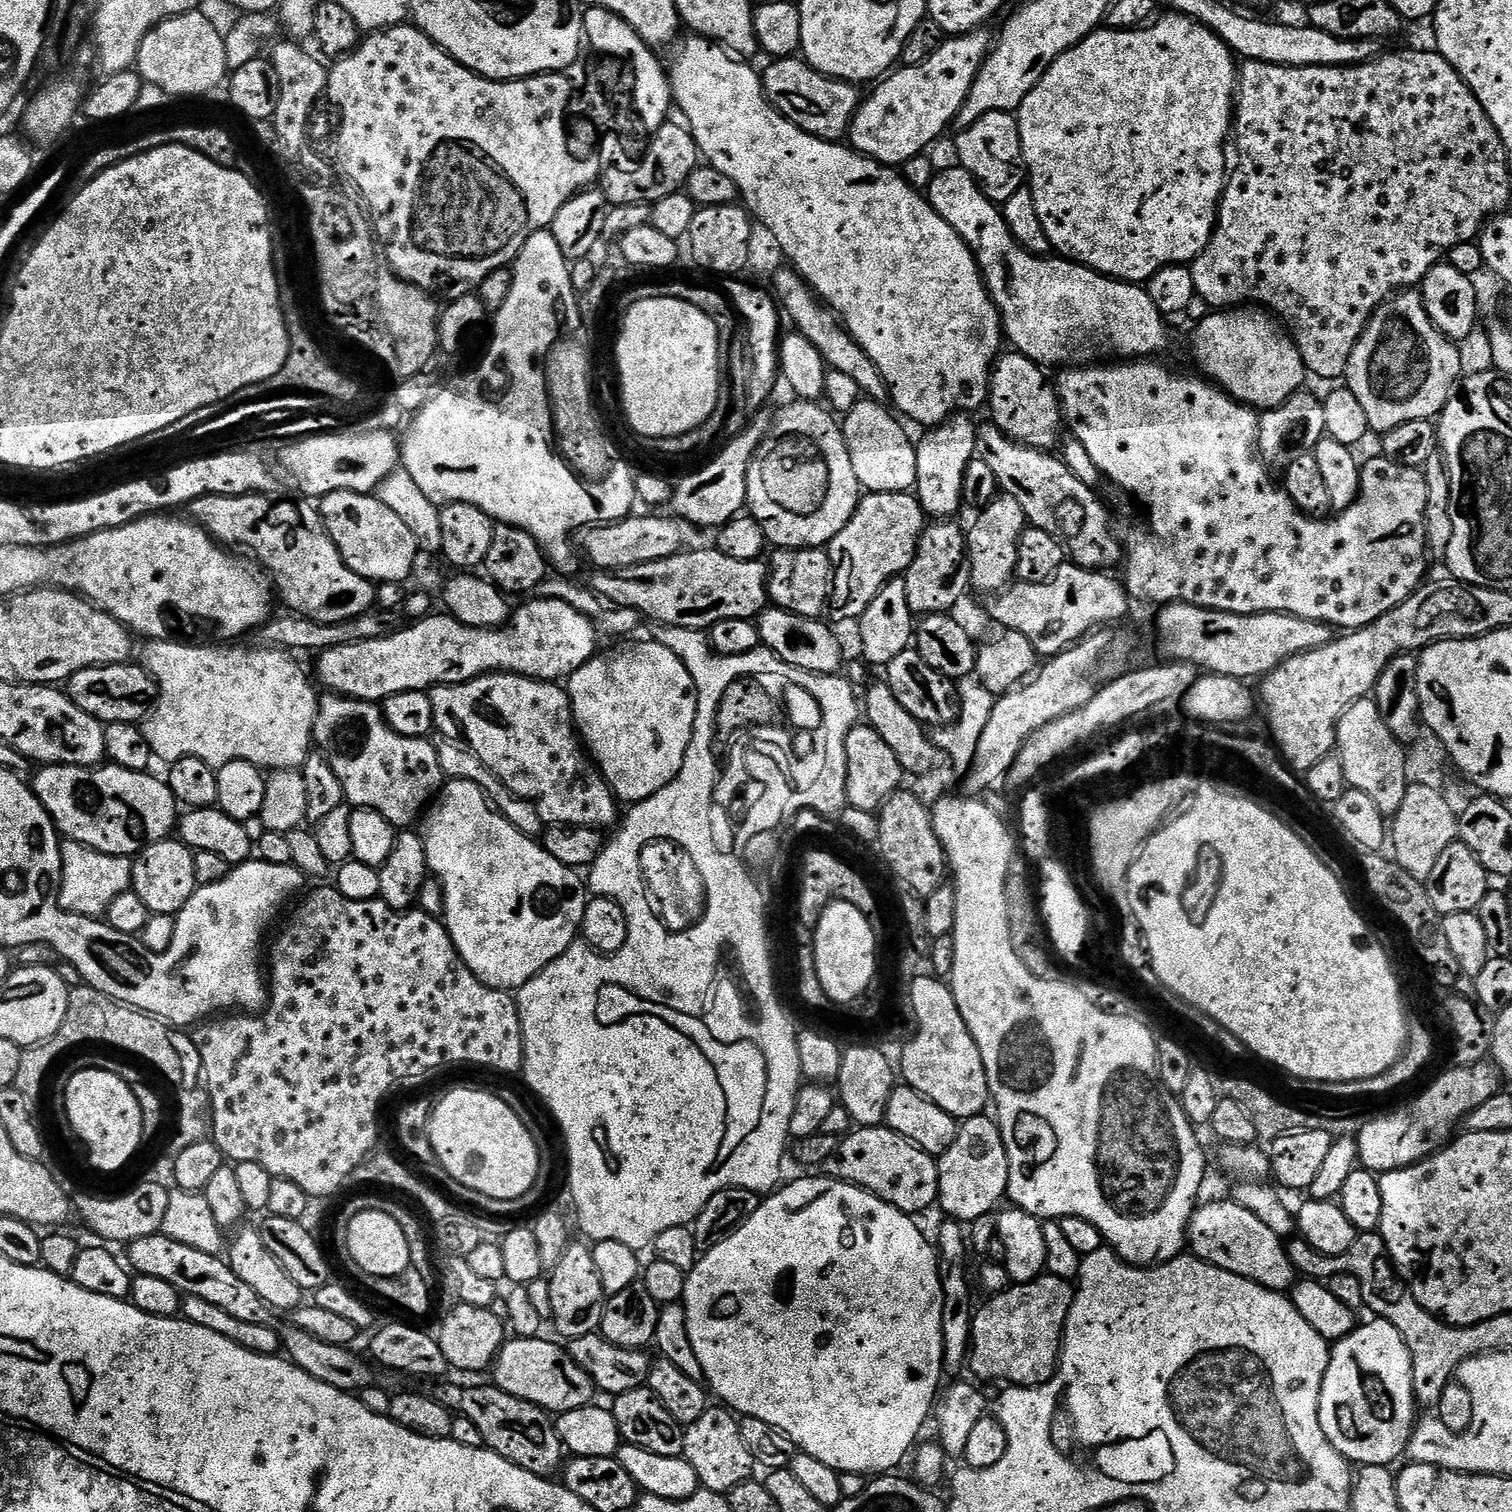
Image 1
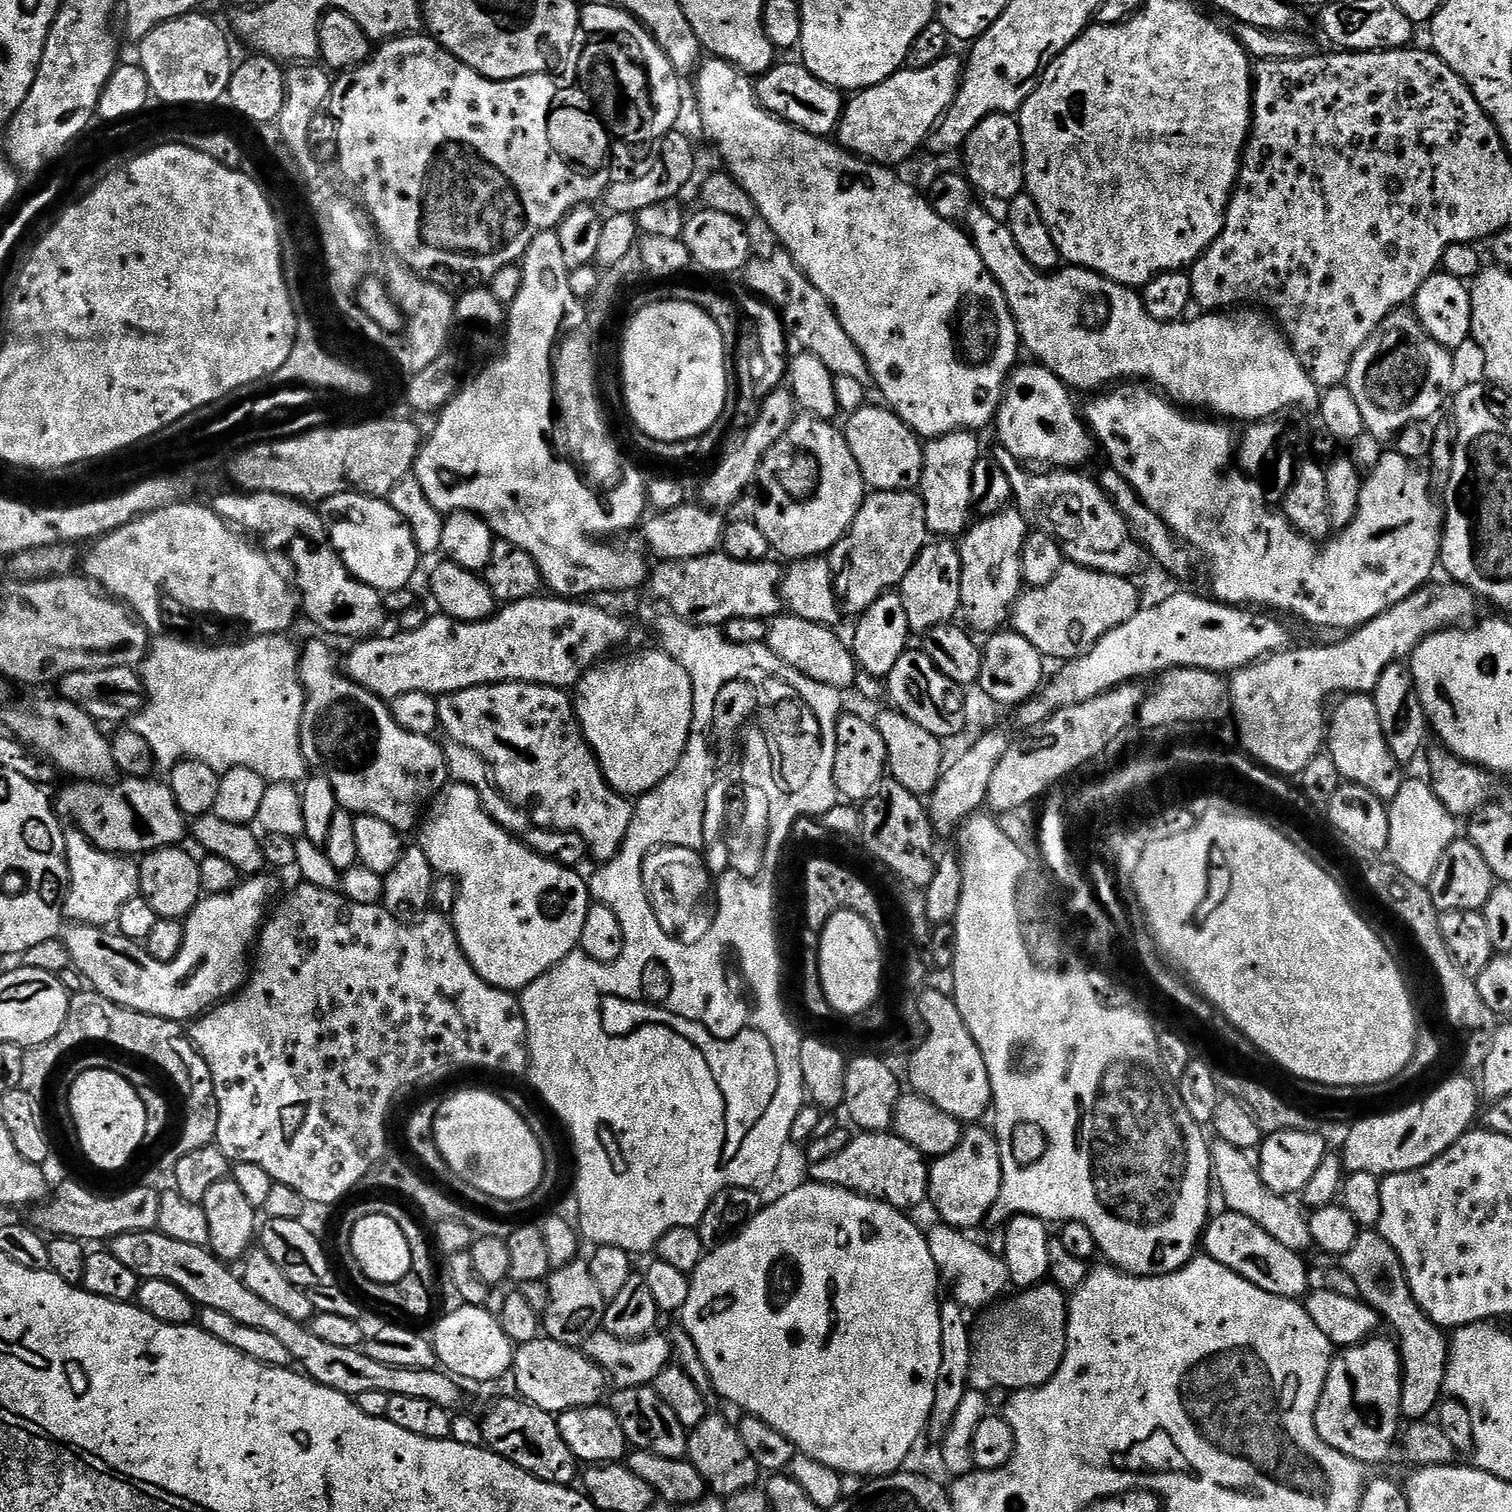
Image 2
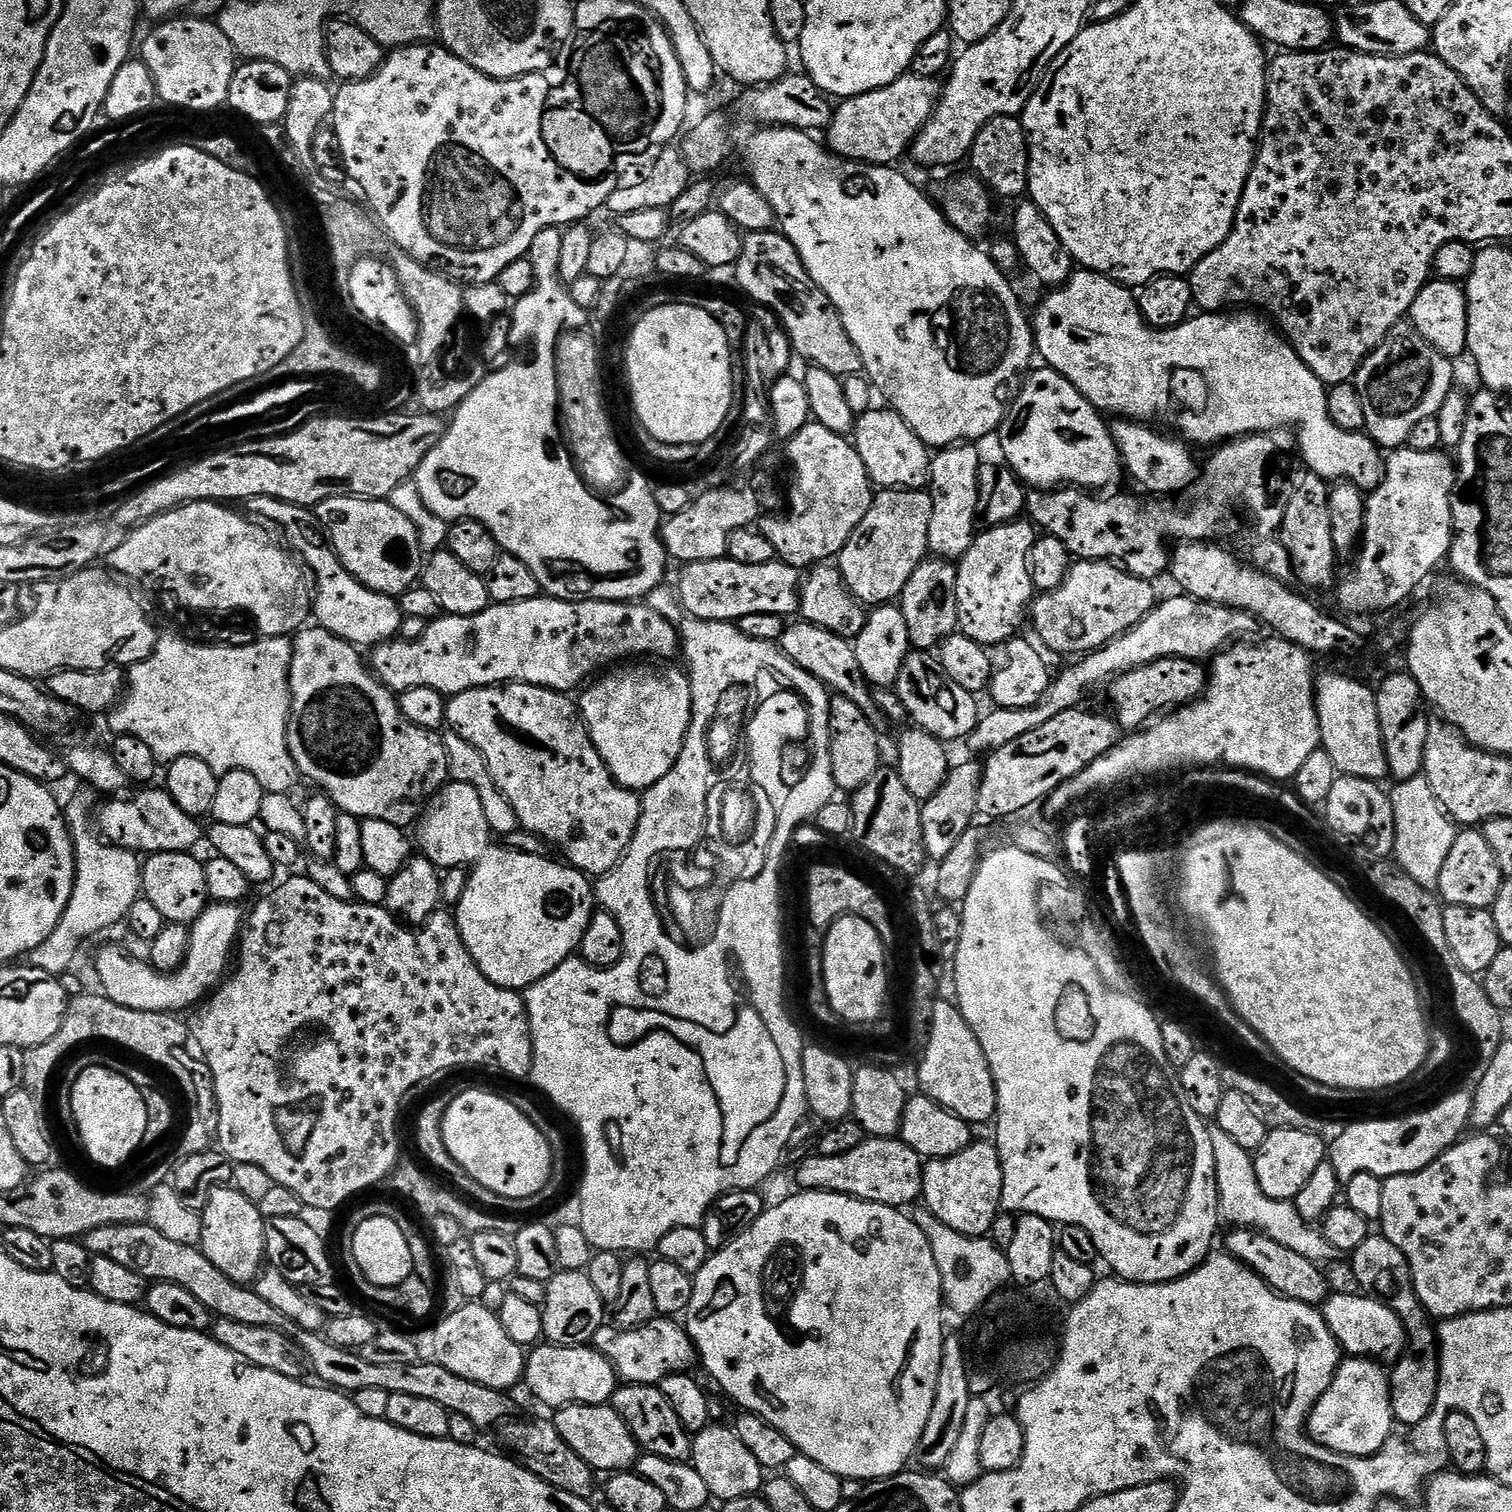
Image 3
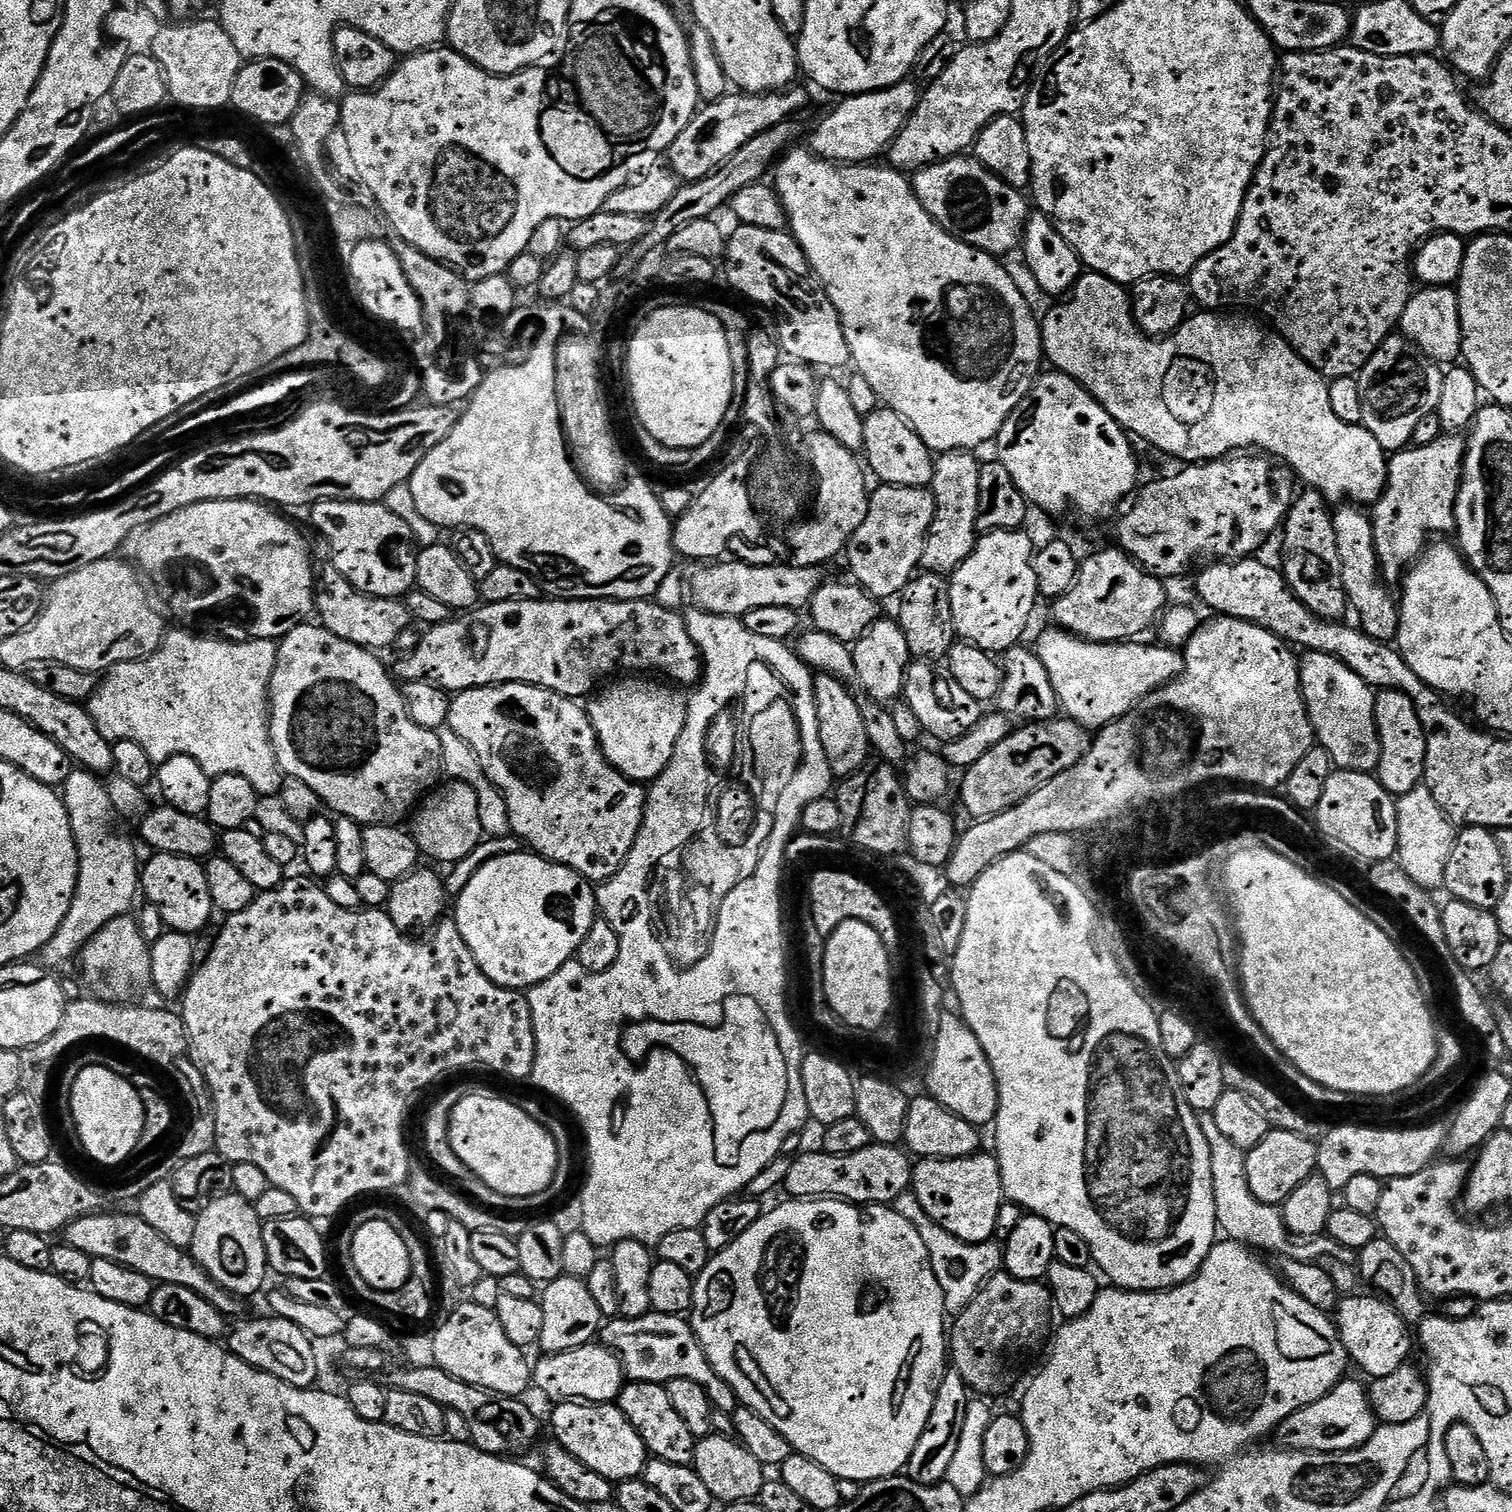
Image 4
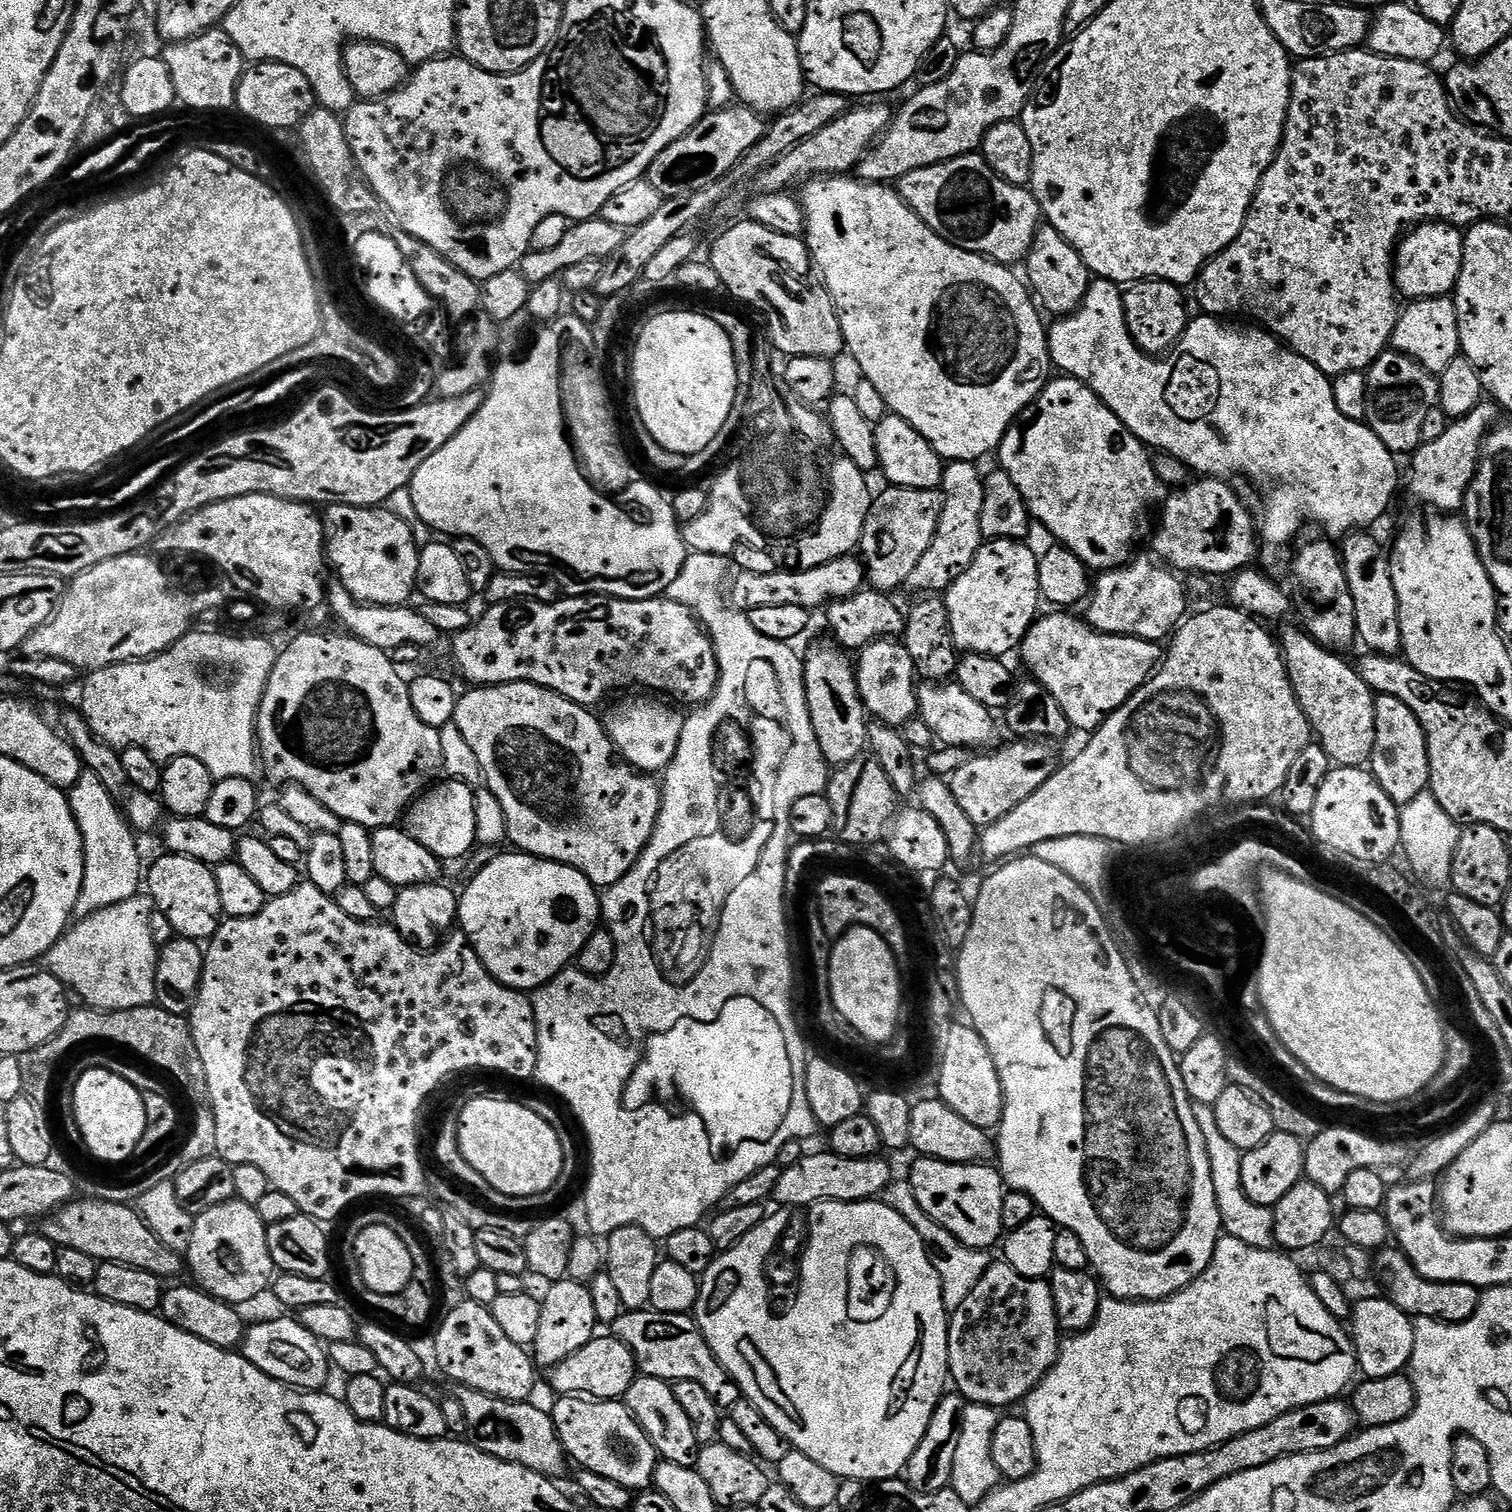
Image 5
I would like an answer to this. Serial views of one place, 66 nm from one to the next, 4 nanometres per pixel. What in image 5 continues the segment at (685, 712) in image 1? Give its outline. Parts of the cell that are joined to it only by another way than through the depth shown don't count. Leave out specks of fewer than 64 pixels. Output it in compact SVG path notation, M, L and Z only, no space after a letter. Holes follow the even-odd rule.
M648 694L629 696L632 697L618 701L606 715L608 737L625 764L630 764L645 774L663 773L678 750L678 738L682 738L685 717L679 716L671 708L673 705L663 699Z

